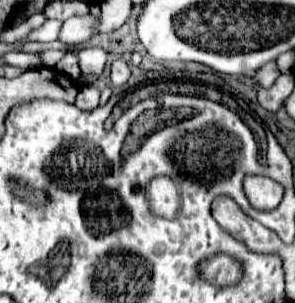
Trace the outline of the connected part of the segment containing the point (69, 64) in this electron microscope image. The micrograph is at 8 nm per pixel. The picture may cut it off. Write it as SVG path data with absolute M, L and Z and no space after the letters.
M68 52L58 64L56 64L56 70L64 76L68 76L70 80L76 80L80 76L80 70L78 70L78 60L74 56L74 52Z

